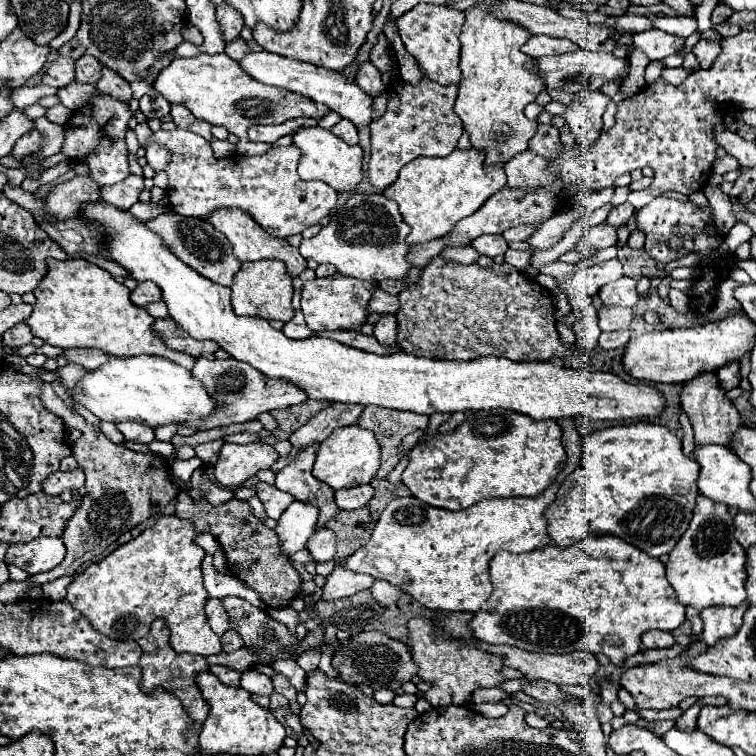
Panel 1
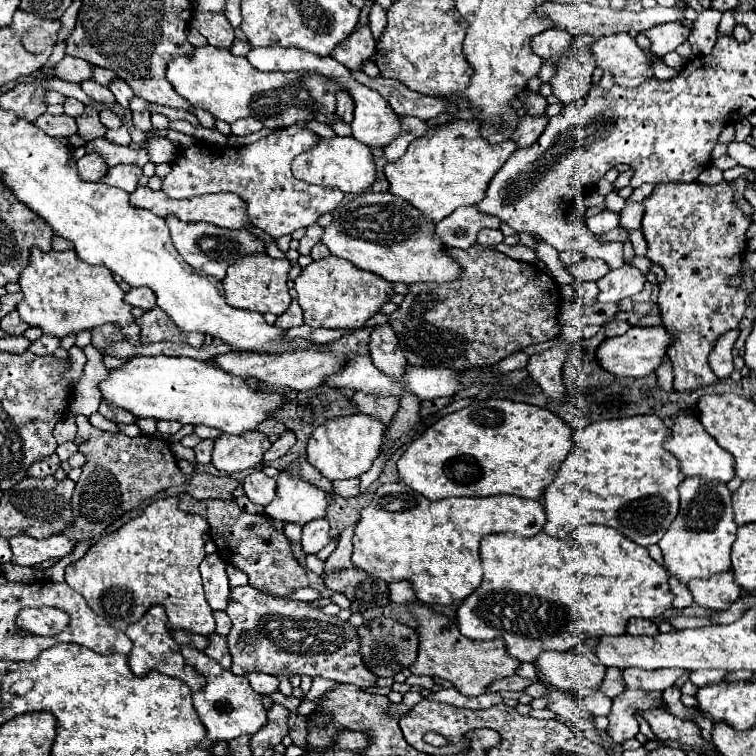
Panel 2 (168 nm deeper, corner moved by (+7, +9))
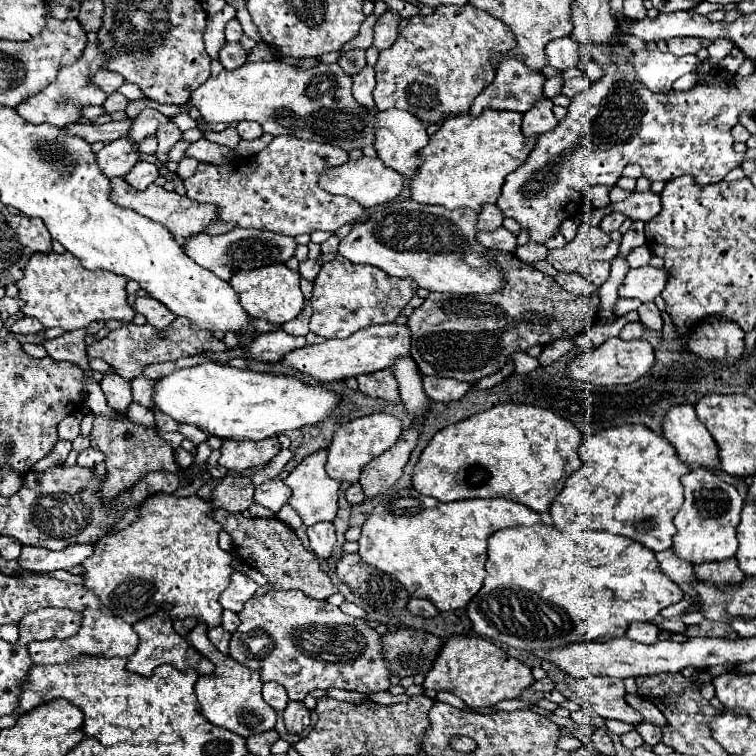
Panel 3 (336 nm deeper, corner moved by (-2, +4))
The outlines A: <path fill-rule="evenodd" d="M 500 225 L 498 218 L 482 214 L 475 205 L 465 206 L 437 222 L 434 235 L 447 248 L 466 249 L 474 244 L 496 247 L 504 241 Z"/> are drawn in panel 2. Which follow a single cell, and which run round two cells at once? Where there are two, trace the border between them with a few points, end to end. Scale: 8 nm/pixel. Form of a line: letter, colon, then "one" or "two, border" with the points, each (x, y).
A: two, border (498, 229), (483, 227), (476, 235), (477, 243)

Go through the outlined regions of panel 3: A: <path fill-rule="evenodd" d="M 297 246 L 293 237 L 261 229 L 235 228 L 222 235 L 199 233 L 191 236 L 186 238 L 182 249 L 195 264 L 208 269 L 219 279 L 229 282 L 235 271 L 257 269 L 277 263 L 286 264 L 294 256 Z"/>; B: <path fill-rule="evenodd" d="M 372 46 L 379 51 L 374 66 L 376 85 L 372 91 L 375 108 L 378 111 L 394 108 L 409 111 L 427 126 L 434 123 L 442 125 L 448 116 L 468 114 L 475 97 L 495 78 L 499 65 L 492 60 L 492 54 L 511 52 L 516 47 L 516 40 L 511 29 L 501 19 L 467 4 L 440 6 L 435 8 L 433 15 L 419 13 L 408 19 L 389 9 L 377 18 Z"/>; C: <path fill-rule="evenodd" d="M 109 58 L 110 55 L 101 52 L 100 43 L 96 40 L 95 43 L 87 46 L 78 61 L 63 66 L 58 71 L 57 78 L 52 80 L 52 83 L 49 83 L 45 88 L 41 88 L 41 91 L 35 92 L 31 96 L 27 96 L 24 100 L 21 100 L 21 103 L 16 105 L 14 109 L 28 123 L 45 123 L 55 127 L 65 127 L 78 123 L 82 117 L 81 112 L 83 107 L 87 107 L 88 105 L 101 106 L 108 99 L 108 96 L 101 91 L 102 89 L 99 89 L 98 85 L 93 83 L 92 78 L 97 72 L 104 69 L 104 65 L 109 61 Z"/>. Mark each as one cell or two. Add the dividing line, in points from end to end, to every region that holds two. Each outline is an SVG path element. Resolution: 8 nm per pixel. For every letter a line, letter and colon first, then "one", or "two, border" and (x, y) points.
A: one
B: two, border (402, 18), (399, 24), (398, 36), (388, 47), (383, 48), (379, 52)
C: one

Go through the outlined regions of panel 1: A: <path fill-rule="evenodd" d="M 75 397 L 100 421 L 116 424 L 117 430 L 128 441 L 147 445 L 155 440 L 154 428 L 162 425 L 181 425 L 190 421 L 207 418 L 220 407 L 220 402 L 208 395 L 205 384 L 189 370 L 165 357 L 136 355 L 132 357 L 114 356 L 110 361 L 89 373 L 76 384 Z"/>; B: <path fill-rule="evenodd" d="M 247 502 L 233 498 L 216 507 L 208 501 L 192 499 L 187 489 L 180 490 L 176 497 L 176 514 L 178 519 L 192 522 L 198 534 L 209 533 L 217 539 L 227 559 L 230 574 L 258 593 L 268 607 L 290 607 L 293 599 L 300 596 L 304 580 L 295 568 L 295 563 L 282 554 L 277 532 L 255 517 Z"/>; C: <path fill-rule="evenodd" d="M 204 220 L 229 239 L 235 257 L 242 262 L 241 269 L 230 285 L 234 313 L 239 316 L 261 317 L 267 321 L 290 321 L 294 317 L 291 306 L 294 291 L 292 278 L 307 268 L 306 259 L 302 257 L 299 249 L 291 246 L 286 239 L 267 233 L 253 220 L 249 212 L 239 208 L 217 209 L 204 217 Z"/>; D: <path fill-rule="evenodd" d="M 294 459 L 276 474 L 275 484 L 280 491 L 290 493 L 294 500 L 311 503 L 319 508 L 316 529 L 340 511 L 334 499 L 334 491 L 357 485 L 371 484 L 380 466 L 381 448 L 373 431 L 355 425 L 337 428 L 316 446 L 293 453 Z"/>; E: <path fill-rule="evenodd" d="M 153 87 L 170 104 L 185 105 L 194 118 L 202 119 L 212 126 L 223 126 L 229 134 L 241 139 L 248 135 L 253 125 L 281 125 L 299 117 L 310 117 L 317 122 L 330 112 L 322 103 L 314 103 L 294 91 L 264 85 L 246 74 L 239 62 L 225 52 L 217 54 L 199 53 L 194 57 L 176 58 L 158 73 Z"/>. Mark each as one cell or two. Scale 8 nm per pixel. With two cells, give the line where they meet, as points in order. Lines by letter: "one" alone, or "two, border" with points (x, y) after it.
A: two, border (116, 424), (123, 421), (134, 421), (153, 428)
B: one
C: two, border (242, 262), (261, 259), (280, 260), (292, 277)
D: two, border (317, 445), (311, 472), (334, 490)
E: one

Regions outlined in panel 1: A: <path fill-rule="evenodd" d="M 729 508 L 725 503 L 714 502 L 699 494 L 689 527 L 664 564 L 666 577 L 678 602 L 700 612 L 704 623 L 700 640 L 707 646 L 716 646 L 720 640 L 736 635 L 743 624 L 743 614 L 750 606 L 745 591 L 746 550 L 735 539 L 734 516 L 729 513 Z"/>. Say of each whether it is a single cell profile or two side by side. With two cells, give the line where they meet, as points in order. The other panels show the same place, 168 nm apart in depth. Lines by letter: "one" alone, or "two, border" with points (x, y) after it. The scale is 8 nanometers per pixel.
A: two, border (746, 600), (735, 605), (706, 606), (700, 612)

